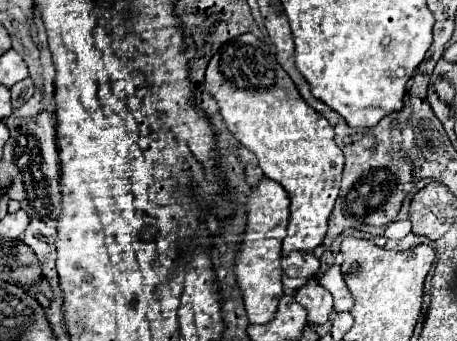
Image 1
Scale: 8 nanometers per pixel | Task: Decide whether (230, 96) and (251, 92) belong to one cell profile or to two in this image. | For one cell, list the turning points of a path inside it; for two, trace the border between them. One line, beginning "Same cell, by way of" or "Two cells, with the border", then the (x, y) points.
Same cell, by way of (240, 97)

